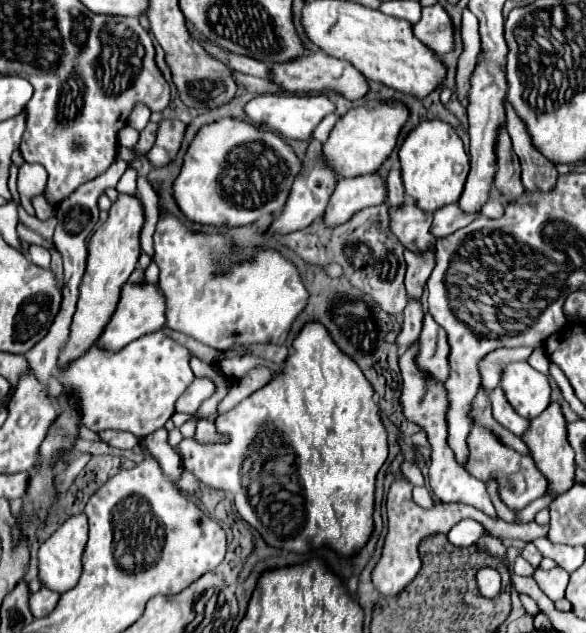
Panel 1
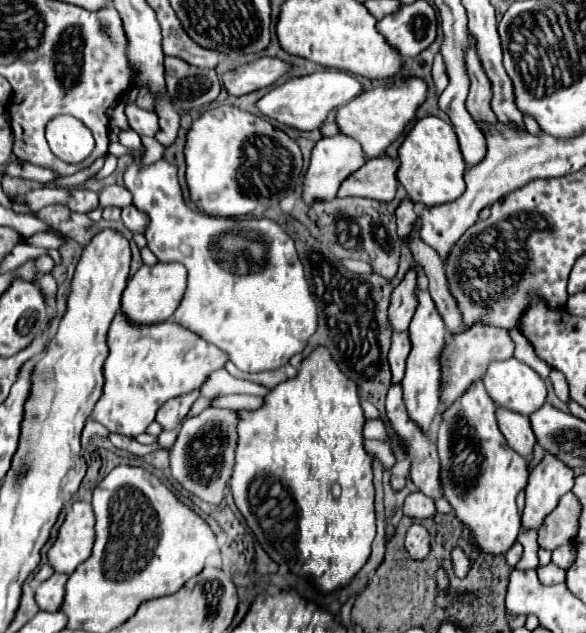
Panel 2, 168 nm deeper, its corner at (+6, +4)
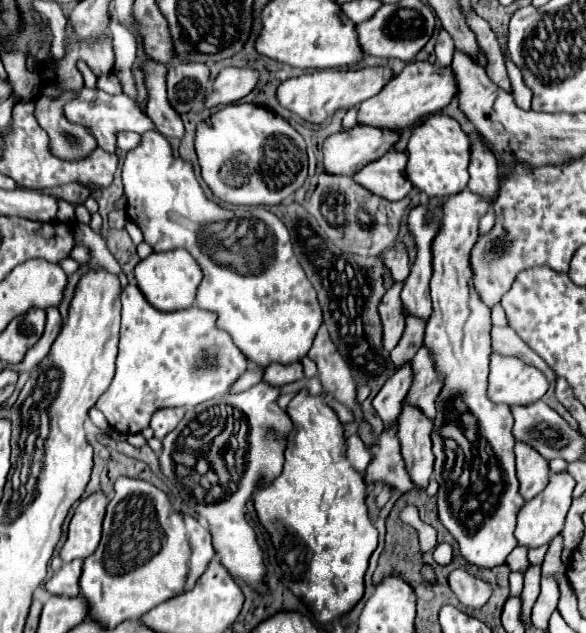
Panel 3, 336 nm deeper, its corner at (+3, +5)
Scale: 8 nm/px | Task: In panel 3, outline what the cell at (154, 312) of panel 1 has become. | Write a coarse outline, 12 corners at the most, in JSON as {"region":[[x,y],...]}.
{"region":[[183,248],[135,266],[137,286],[163,312],[193,306],[201,266]]}

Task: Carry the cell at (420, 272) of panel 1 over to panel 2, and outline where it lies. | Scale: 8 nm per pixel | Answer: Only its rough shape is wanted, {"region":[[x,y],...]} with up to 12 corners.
{"region":[[416,267],[392,291],[388,319],[406,331],[418,305]]}

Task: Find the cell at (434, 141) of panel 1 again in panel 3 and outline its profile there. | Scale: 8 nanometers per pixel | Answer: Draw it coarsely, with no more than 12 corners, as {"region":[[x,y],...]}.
{"region":[[433,114],[407,144],[407,174],[427,196],[469,182],[469,136]]}

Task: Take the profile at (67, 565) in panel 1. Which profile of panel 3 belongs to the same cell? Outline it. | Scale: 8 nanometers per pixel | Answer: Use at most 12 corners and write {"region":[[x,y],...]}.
{"region":[[83,498],[71,518],[63,562],[87,558],[101,540],[109,498]]}

